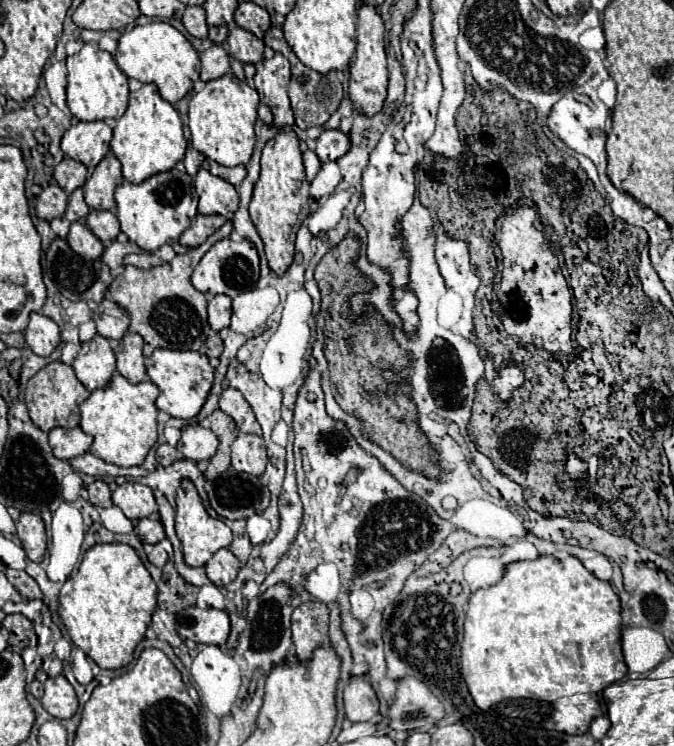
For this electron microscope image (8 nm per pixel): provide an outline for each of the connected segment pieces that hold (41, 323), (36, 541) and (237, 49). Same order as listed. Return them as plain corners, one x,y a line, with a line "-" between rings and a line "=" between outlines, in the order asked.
30,313
30,323
26,327
26,343
36,355
48,357
60,343
60,329
50,317
42,313
=
22,513
16,527
18,527
18,539
22,541
28,559
40,563
46,551
46,531
42,517
36,513
=
234,27
228,35
230,55
242,63
256,63
264,55
264,43
250,31

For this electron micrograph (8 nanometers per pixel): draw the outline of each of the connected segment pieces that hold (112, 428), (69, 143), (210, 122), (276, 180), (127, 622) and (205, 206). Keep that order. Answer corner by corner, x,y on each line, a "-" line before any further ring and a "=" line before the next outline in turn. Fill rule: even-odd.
114,373
110,383
102,389
90,393
90,397
80,405
80,427
94,437
90,453
104,459
106,463
118,467
142,465
148,451
156,443
156,415
158,409
154,405
158,397
158,387
152,381
130,383
120,373
=
80,121
72,125
62,137
62,151
92,169
100,163
100,159
110,151
112,129
104,121
=
226,73
220,79
206,81
204,87
190,99
188,125
192,133
192,145
208,159
226,167
248,163
256,143
254,137
256,109
258,109
256,89
250,87
246,81
238,79
234,73
=
282,129
262,149
262,171
254,185
254,193
250,201
250,217
258,229
258,235
264,241
270,269
278,275
282,275
294,259
294,241
296,241
298,227
302,225
300,211
304,211
304,219
310,213
312,197
308,189
310,183
304,175
300,141
292,129
=
102,543
86,551
76,575
68,577
60,591
60,619
68,629
70,639
102,669
120,669
132,661
134,647
144,639
156,609
156,583
144,567
138,553
126,543
=
200,169
194,177
194,187
200,197
198,211
202,215
232,215
238,209
236,189
228,181
214,177
210,171

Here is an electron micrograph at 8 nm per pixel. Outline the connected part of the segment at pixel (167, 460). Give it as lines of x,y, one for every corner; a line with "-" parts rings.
164,443
164,445
160,445
160,447
156,449
156,459
158,459
160,465
168,467
168,465
172,465
172,463
178,459
178,457
176,457
176,449
174,449
172,445

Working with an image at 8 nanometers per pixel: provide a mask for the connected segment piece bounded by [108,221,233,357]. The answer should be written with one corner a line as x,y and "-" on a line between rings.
227,221
217,229
200,247
194,247
182,255
174,257
174,267
170,263
138,269
132,265
124,267
124,273
116,277
108,291
112,299
126,309
130,315
130,333
138,333
144,339
144,355
148,357
154,349
182,349
200,351
210,335
210,325
206,317
206,297
196,291
190,283
192,269
200,263
200,257
220,239
229,237
233,230
232,221

